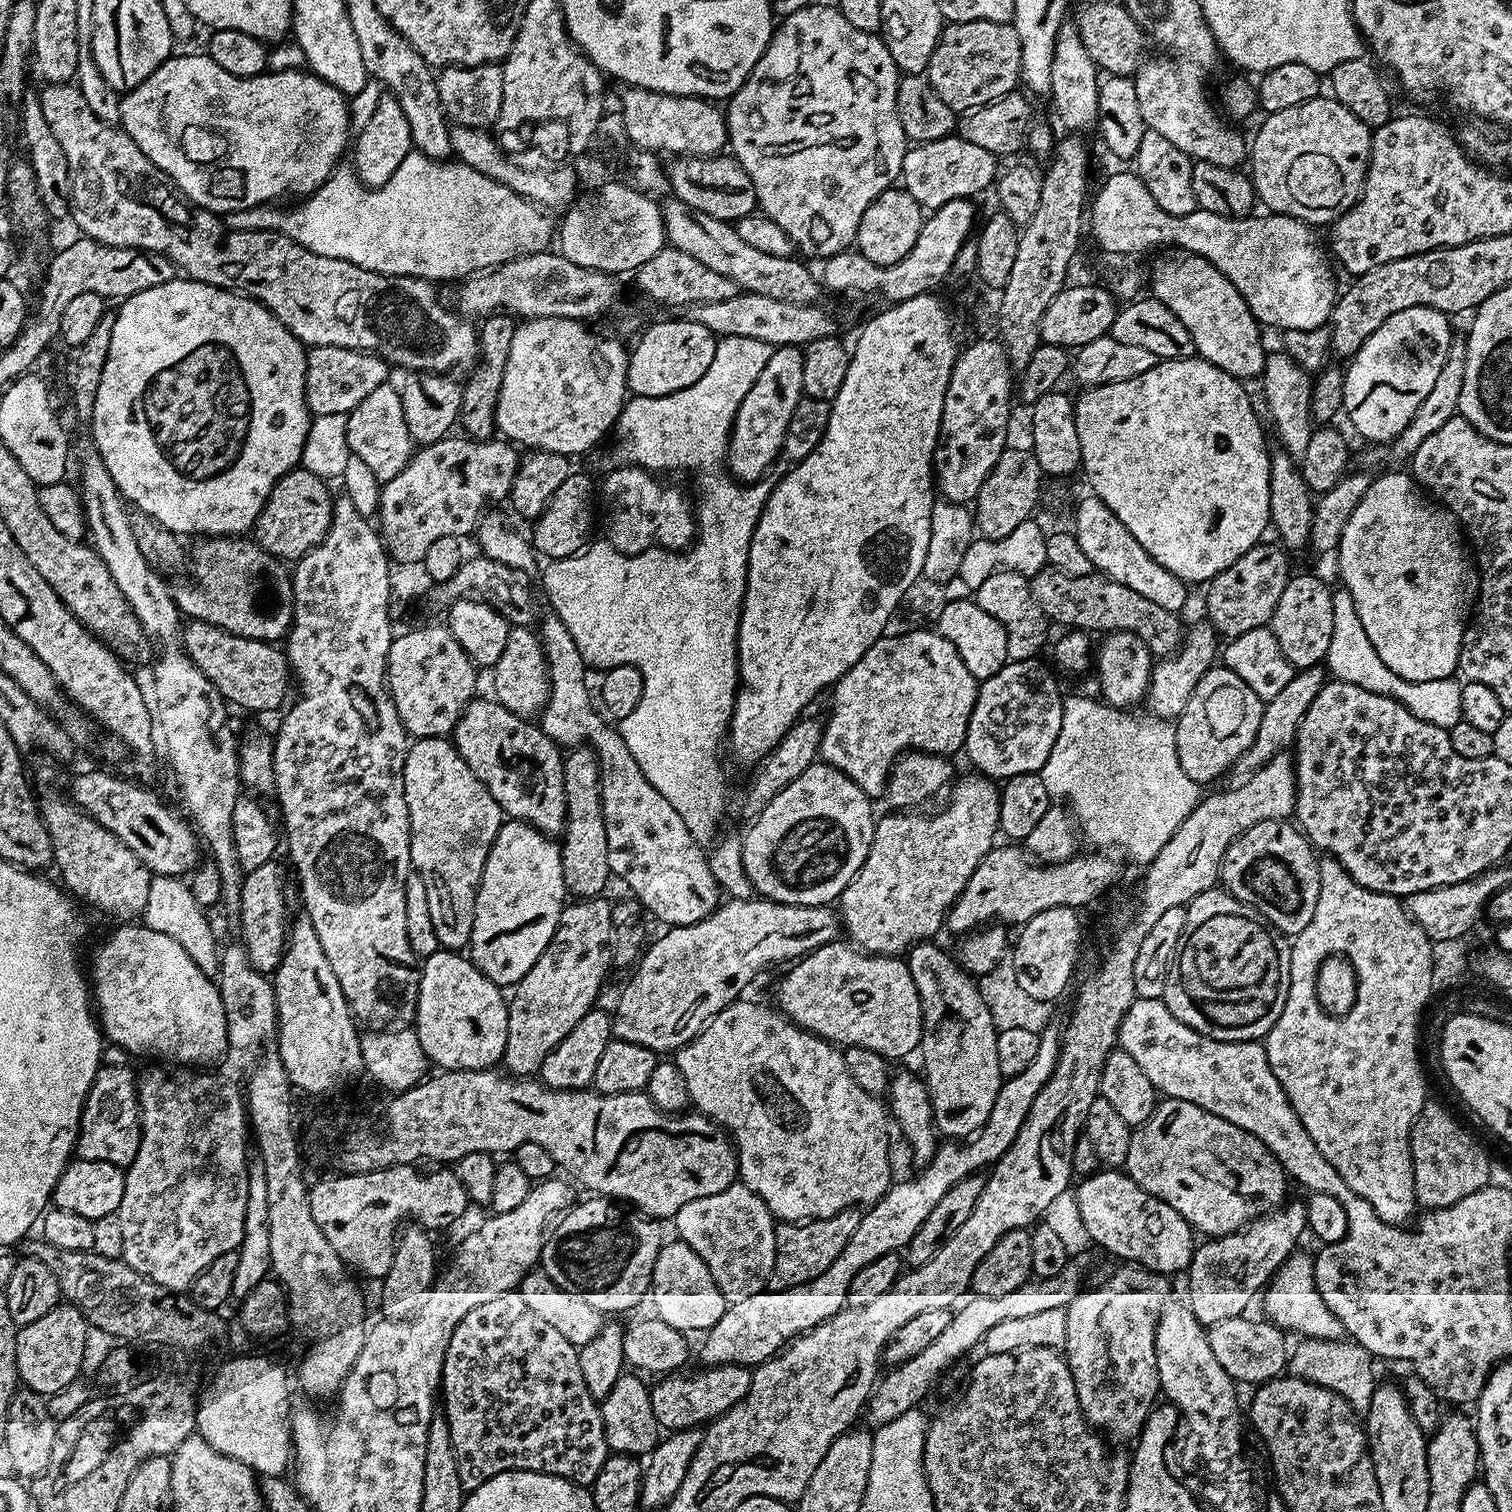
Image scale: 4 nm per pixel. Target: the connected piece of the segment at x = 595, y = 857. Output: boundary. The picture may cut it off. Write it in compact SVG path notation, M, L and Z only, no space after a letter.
M578 746L564 756L564 793L568 799L568 823L562 833L564 886L576 898L596 898L608 887L610 862L606 844L606 822L600 797L600 764L587 747Z

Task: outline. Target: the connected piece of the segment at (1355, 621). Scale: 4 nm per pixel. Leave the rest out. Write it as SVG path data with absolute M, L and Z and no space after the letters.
M1340 590L1332 597L1334 606L1334 634L1330 638L1330 650L1327 659L1344 660L1344 672L1348 683L1357 684L1371 692L1377 692L1380 696L1393 696L1401 704L1426 722L1430 722L1439 728L1450 729L1461 720L1460 707L1462 698L1460 690L1461 681L1456 678L1446 680L1427 680L1413 684L1410 680L1404 680L1398 674L1394 674L1378 658L1374 646L1366 638L1362 630L1362 622L1358 618L1358 610L1354 606L1354 598L1346 590Z

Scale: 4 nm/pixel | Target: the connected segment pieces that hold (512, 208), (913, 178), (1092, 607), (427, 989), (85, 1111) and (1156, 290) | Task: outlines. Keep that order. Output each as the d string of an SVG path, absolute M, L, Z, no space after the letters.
M411 151L406 158L402 158L402 166L394 170L394 174L388 182L380 188L367 189L359 180L356 179L356 173L351 167L337 167L332 175L307 197L304 208L296 208L293 212L279 212L276 206L264 206L248 208L244 212L235 213L235 227L242 232L253 230L275 230L283 232L284 235L296 240L303 248L309 248L314 254L322 254L326 258L342 258L354 262L358 266L368 268L371 272L382 272L386 276L420 276L423 280L441 282L440 280L459 281L465 276L471 276L472 273L489 268L497 268L498 265L506 263L508 260L514 260L517 256L526 256L529 252L543 252L549 247L548 244L554 240L554 220L552 220L545 209L535 205L532 201L520 196L514 190L510 190L505 184L499 184L496 180L491 180L486 174L474 170L469 164L459 162L445 162L442 160L432 160L429 156L424 156L418 151Z
M957 134L912 146L904 153L902 187L924 210L946 206L946 202L976 198L983 188L991 189L998 176L998 156L973 142L964 141Z
M1043 570L1031 577L1034 602L1042 606L1045 616L1053 625L1065 624L1065 629L1079 630L1085 634L1102 632L1131 632L1151 649L1157 657L1171 656L1179 651L1182 643L1181 617L1170 610L1162 610L1150 598L1142 598L1130 586L1114 582L1109 576L1093 574L1070 578L1061 572Z
M441 950L423 957L414 1031L437 1069L483 1072L499 1065L508 1044L508 1005L501 985L483 976L467 955Z
M110 1065L101 1067L84 1097L78 1127L74 1132L74 1152L79 1159L90 1162L110 1162L127 1169L134 1162L140 1145L140 1109L136 1103L137 1077L131 1067Z
M1191 254L1181 257L1181 260L1164 260L1157 266L1151 295L1161 300L1176 315L1178 322L1182 322L1182 326L1190 330L1190 338L1194 342L1199 359L1209 360L1214 366L1229 372L1241 382L1248 382L1251 376L1259 377L1264 370L1266 347L1264 348L1263 342L1260 341L1262 328L1250 306L1246 306L1242 294L1238 294L1235 286L1209 260Z

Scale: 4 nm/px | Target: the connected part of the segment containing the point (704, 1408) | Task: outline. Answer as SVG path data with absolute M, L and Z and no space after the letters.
M724 1364L709 1367L704 1371L708 1372L702 1373L701 1376L690 1377L688 1384L676 1380L680 1378L664 1378L657 1388L651 1389L654 1414L661 1429L669 1433L699 1429L701 1427L699 1424L707 1425L716 1417L723 1416L748 1395L752 1372L745 1365Z

